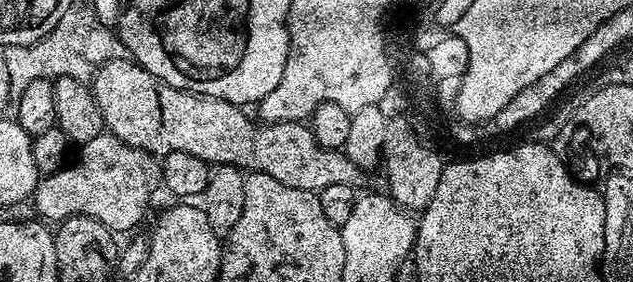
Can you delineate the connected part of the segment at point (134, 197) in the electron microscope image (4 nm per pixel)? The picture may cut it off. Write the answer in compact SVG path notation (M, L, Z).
M108 133L80 144L78 151L81 152L74 163L72 160L55 173L38 178L31 203L37 206L40 218L50 219L45 221L56 225L69 215L90 215L114 233L131 230L144 217L153 190L158 190L161 182L158 160L142 147L127 145Z

